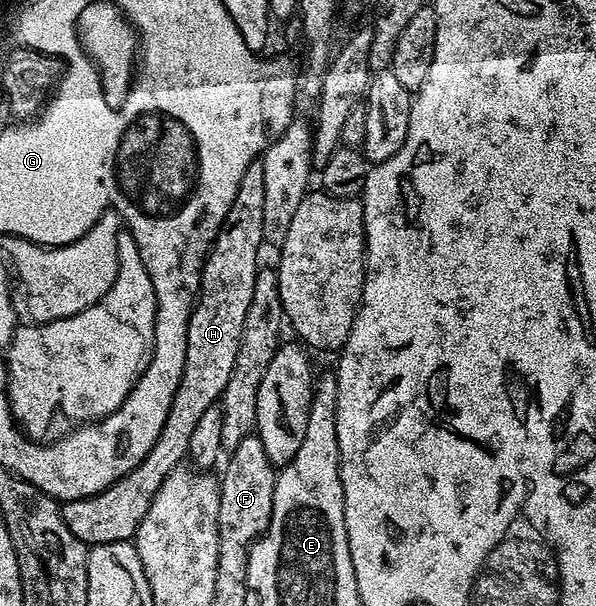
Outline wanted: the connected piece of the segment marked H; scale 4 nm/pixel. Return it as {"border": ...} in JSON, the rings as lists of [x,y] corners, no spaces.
{"border":[[[259,161],[252,163],[246,169],[246,173],[242,173],[242,181],[238,185],[238,193],[234,193],[234,201],[230,205],[230,209],[226,213],[224,223],[220,226],[219,233],[216,234],[216,240],[212,242],[212,249],[208,253],[208,258],[204,261],[204,271],[200,274],[200,290],[198,298],[195,300],[192,316],[188,322],[188,332],[186,333],[186,361],[182,369],[182,377],[178,381],[178,389],[174,393],[174,401],[170,401],[170,413],[166,417],[166,421],[162,425],[162,433],[158,433],[158,441],[154,441],[154,445],[150,449],[150,453],[146,453],[146,457],[135,467],[130,469],[130,473],[123,475],[118,481],[114,481],[106,489],[102,489],[97,495],[87,495],[81,499],[69,499],[60,503],[60,512],[62,513],[62,521],[66,525],[66,529],[70,529],[70,533],[74,533],[74,537],[78,537],[78,541],[82,541],[85,545],[95,545],[97,543],[126,543],[135,536],[138,525],[142,521],[142,517],[146,517],[146,509],[150,509],[150,501],[154,501],[154,493],[158,493],[158,489],[162,487],[162,481],[166,479],[173,468],[179,466],[188,454],[188,446],[190,445],[190,433],[194,433],[194,429],[201,419],[202,413],[206,413],[206,409],[219,404],[220,395],[226,389],[226,381],[230,381],[230,373],[234,370],[234,357],[238,357],[238,345],[242,337],[242,321],[246,321],[246,309],[250,309],[250,297],[254,293],[254,281],[258,270],[258,262],[256,263],[256,254],[259,253],[260,247],[264,243],[262,237],[262,197],[264,190],[262,189],[262,165]]]}

